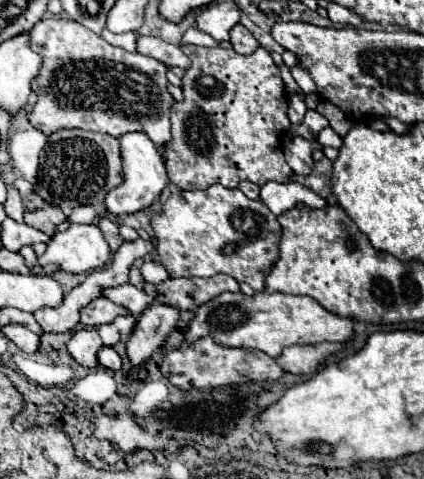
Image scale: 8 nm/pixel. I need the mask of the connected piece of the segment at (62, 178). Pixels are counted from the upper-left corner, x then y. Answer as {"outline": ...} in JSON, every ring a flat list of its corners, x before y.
{"outline":[[62,129,50,135,48,145,42,151,42,169,38,181,38,193,54,207,78,207,102,203,112,187,122,183,120,141,106,133]]}

